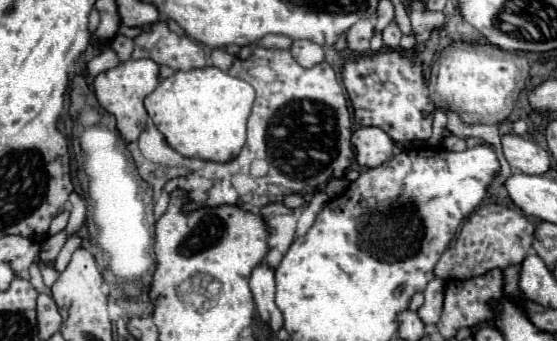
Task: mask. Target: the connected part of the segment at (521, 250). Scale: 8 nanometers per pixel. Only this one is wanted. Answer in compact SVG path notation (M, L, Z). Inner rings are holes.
M484 205L466 219L454 245L442 253L434 273L440 279L472 279L484 275L490 269L520 265L532 243L534 225L522 213L500 205Z

